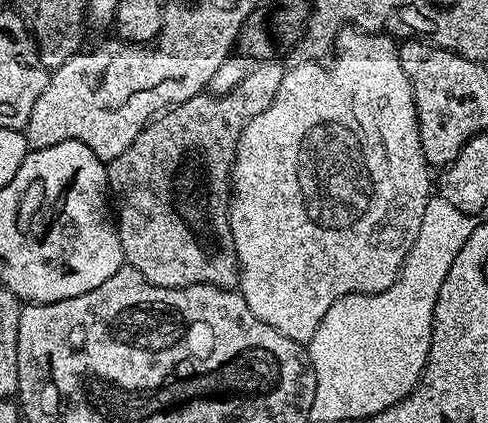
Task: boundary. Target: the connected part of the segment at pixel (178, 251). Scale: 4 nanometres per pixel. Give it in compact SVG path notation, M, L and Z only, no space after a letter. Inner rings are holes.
M263 61L229 93L195 95L168 107L137 133L137 141L121 157L107 163L107 185L117 212L123 258L153 285L188 287L208 283L231 289L238 284L239 262L231 232L231 167L235 164L235 147L243 126L273 101L284 70L279 61Z

